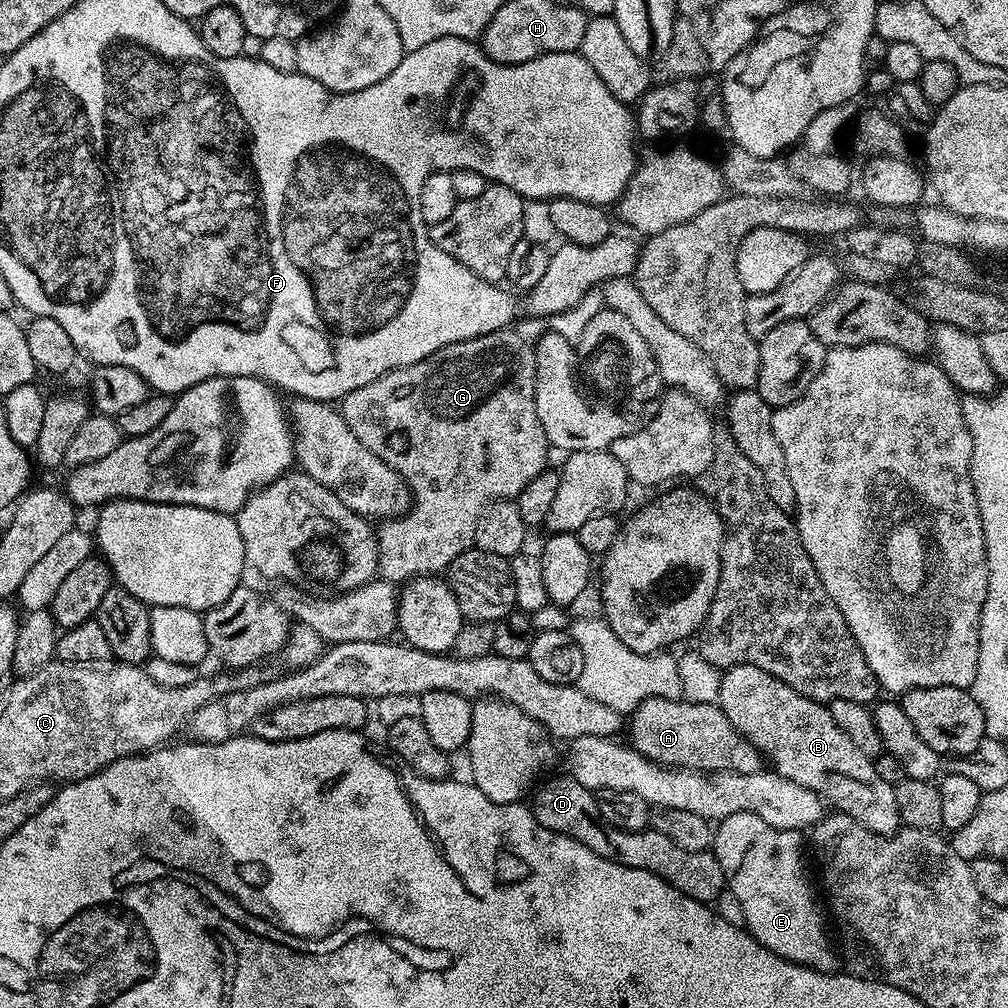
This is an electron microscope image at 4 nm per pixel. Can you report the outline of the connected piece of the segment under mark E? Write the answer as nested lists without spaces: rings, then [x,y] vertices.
[[[739,812],[738,814],[730,814],[730,818],[719,821],[714,828],[714,851],[718,862],[724,871],[724,883],[727,891],[734,894],[734,898],[738,898],[738,902],[742,906],[742,914],[744,915],[744,928],[751,932],[762,946],[766,946],[766,950],[770,950],[774,954],[778,954],[783,960],[789,960],[792,964],[801,964],[804,968],[813,968],[815,972],[835,973],[838,968],[838,952],[828,945],[828,932],[824,929],[824,916],[820,913],[820,904],[816,901],[816,892],[812,889],[812,880],[804,873],[804,848],[806,852],[806,840],[800,832],[794,830],[778,830],[774,826],[770,826],[766,822],[762,822],[762,818],[758,818],[758,814],[753,812]]]

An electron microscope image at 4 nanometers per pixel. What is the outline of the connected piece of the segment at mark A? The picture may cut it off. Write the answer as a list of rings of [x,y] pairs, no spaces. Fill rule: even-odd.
[[[655,696],[644,700],[632,711],[626,724],[627,732],[631,748],[665,768],[754,774],[766,764],[760,751],[734,727],[716,704],[695,704],[683,698],[667,700]]]

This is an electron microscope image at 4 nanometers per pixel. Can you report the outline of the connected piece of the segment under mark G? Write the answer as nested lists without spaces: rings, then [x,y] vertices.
[[[501,330],[491,332],[478,338],[470,338],[462,342],[454,342],[410,366],[402,366],[380,376],[374,382],[366,382],[366,386],[358,386],[358,390],[350,390],[344,399],[339,401],[338,411],[344,417],[346,426],[354,430],[358,442],[366,446],[382,462],[386,462],[396,470],[408,486],[408,491],[414,497],[414,503],[402,516],[388,518],[378,528],[376,535],[376,549],[379,550],[378,576],[381,580],[387,580],[389,584],[397,586],[414,580],[418,576],[431,576],[443,573],[458,558],[458,554],[469,551],[476,543],[476,527],[480,521],[480,515],[489,504],[497,500],[515,501],[520,491],[540,473],[549,467],[548,452],[550,445],[546,438],[546,430],[542,430],[542,422],[538,422],[538,406],[534,402],[534,390],[536,389],[536,354],[533,345],[516,330]]]

